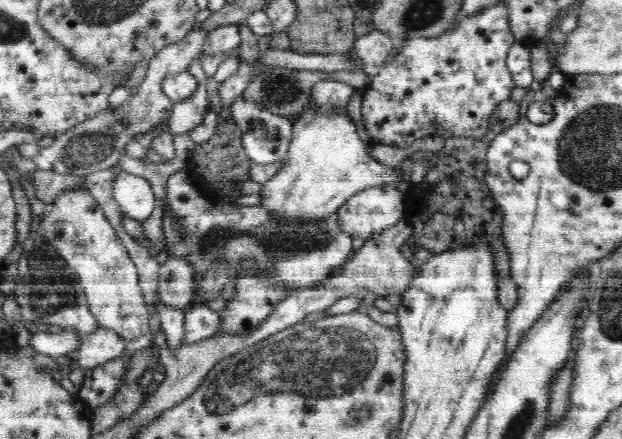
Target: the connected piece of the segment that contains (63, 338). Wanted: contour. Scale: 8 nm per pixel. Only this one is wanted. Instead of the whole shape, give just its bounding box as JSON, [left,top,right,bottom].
[29,330,82,356]

